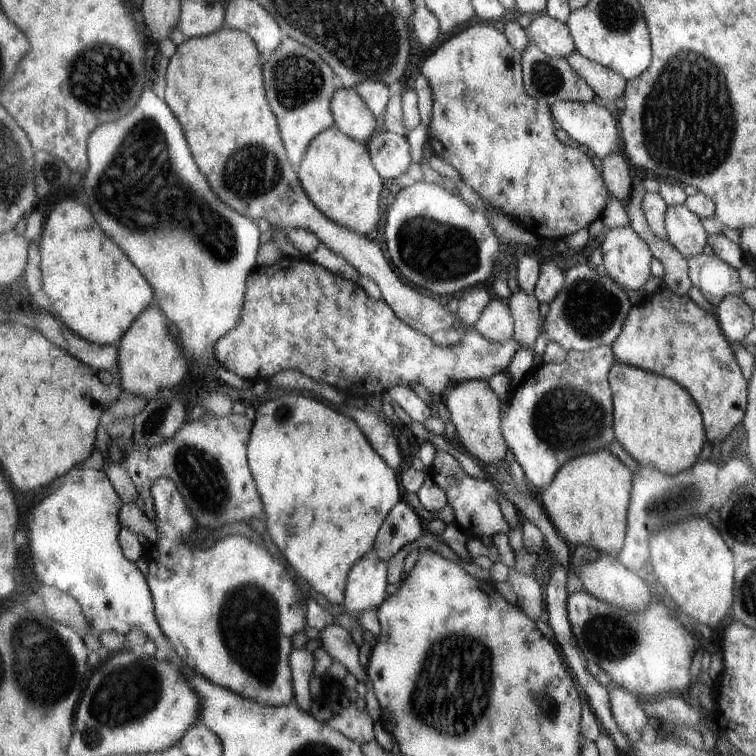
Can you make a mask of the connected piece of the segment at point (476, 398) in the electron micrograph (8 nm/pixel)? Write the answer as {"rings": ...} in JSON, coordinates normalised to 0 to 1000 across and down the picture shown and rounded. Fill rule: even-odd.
{"rings":[[[624,501],[599,512],[591,524],[590,536],[597,544],[599,558],[604,566],[606,581],[614,590],[642,614],[656,616],[676,607],[673,585],[665,570],[664,532],[661,522],[640,501]]]}

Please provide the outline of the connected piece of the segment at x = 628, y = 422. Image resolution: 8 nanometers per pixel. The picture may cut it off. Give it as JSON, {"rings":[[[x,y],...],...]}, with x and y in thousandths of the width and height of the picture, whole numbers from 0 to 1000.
{"rings":[[[815,479],[807,492],[812,570],[825,595],[852,618],[896,628],[923,611],[935,579],[927,545],[913,520],[893,503]]]}

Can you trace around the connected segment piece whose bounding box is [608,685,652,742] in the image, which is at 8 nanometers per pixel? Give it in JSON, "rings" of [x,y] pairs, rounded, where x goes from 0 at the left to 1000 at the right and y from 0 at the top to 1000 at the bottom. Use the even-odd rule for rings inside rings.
{"rings":[[[810,906],[804,915],[808,943],[819,967],[836,981],[845,980],[854,956],[862,955],[848,935],[848,925],[820,907]]]}

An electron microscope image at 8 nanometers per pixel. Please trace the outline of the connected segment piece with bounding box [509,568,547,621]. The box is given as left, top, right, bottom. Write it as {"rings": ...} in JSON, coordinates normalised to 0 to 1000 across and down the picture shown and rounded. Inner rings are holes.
{"rings":[[[681,751],[673,769],[685,788],[685,800],[708,821],[714,820],[724,803],[724,791],[720,791],[717,772],[709,767],[706,761],[688,758]]]}

